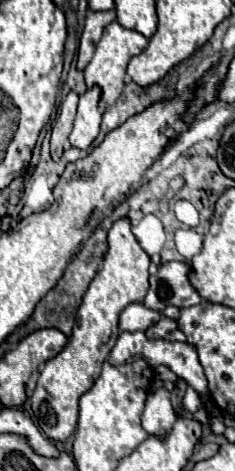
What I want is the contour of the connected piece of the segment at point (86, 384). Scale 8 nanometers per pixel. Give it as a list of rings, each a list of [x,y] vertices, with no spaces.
[[[120,218],[108,232],[108,254],[100,272],[84,294],[72,338],[56,358],[44,364],[44,368],[40,370],[38,386],[30,398],[34,424],[50,440],[64,442],[74,434],[78,424],[78,400],[92,388],[92,382],[96,382],[96,378],[100,376],[102,364],[110,354],[110,348],[104,348],[104,344],[112,334],[118,334],[120,312],[132,302],[142,302],[148,292],[148,266],[150,256],[136,242],[130,230],[130,222],[126,218]]]

